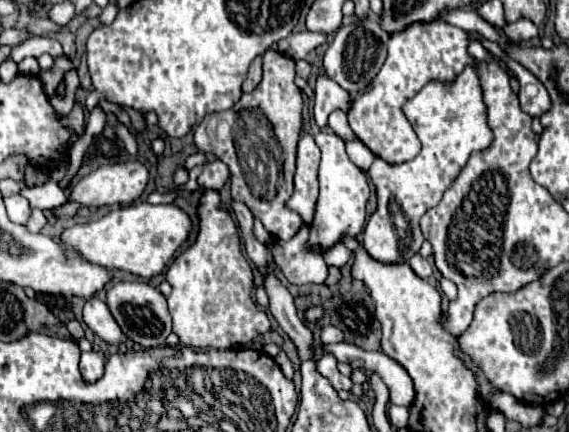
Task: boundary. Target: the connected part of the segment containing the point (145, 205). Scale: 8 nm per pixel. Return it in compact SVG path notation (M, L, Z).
M139 202L135 206L117 208L95 222L75 224L63 230L61 244L65 250L69 248L75 250L83 260L91 264L117 268L133 272L135 276L151 278L165 268L165 264L173 258L177 248L187 240L189 228L191 228L189 216L175 204L153 206L149 202Z

